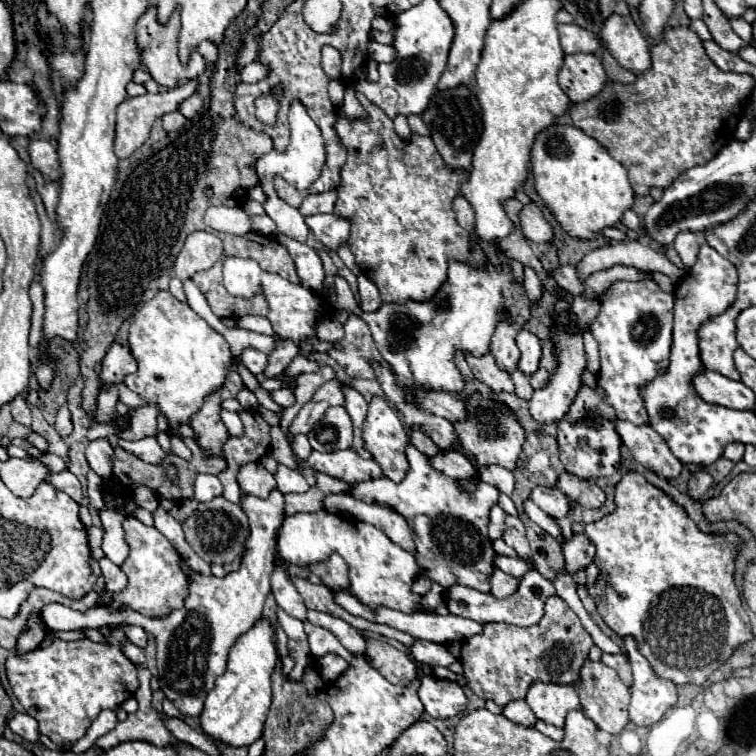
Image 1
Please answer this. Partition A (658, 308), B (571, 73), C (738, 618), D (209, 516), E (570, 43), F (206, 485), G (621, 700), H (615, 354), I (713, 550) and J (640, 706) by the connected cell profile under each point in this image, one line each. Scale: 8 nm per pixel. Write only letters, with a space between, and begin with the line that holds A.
A H
B
C I
D
E
F
G
J

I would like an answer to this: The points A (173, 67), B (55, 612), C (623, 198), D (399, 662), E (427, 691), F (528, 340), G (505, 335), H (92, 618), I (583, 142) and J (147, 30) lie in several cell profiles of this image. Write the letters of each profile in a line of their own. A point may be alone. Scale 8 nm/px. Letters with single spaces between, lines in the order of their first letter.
A J
B H
C I
D
E
F
G

